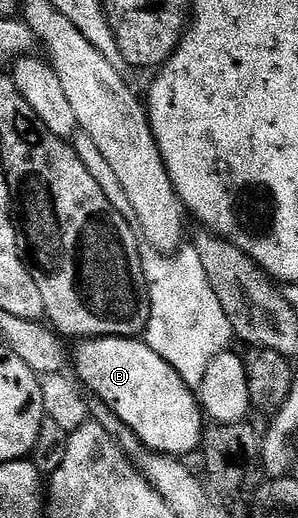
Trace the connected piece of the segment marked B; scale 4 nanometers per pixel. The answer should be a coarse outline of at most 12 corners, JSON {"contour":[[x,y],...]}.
{"contour":[[136,337],[86,339],[75,378],[147,450],[199,452],[197,392]]}

